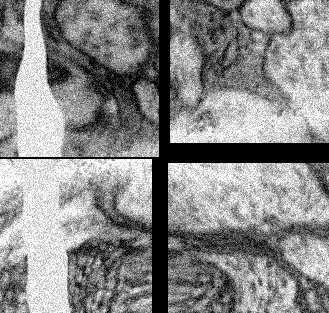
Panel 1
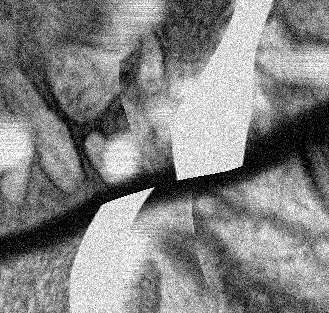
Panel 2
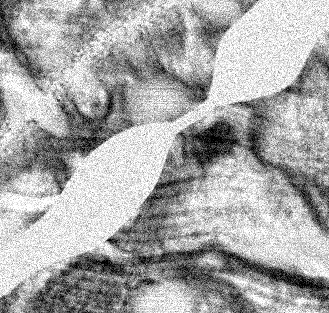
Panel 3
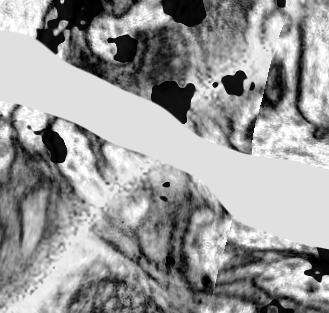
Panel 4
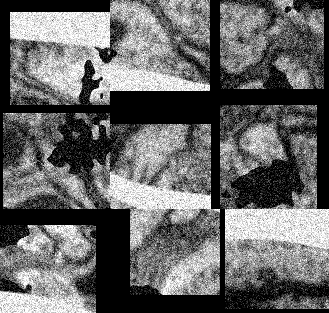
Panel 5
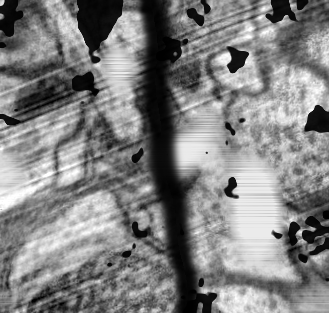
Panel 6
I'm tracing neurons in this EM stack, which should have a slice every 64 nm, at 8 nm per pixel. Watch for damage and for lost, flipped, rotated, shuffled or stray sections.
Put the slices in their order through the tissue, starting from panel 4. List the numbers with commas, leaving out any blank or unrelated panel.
4, 3, 2, 6, 5, 1

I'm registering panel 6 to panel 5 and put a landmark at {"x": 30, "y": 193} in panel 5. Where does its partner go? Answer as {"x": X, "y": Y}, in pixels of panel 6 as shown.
{"x": 46, "y": 67}

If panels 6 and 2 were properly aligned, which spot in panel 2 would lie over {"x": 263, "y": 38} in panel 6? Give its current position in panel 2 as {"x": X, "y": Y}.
{"x": 281, "y": 10}

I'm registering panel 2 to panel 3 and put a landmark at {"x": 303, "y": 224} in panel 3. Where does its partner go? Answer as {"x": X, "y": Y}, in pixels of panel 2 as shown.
{"x": 301, "y": 185}

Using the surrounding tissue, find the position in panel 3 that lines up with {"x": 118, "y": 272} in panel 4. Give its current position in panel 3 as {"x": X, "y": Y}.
{"x": 116, "y": 262}

